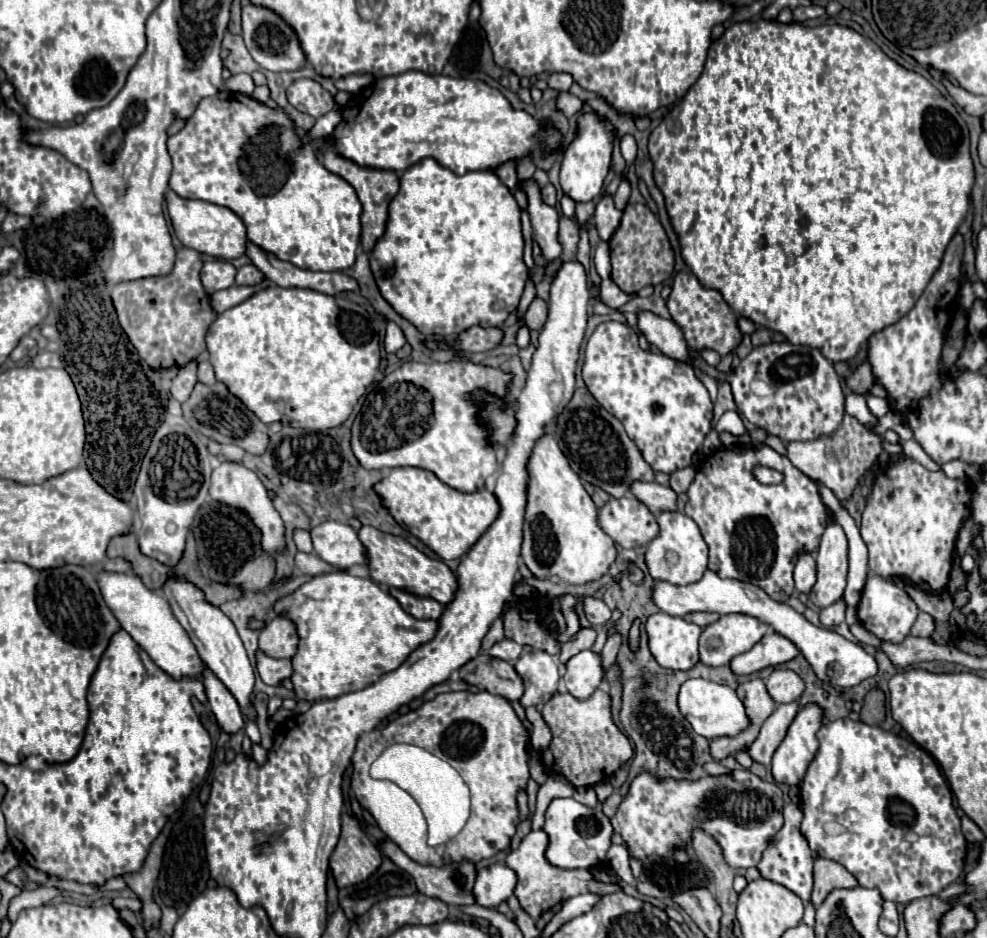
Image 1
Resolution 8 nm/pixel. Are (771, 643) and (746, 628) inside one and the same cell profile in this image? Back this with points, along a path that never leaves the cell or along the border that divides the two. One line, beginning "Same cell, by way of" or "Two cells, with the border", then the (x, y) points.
Two cells, with the border (729, 666), (730, 662), (738, 654), (751, 650), (760, 642), (764, 634), (770, 630)

